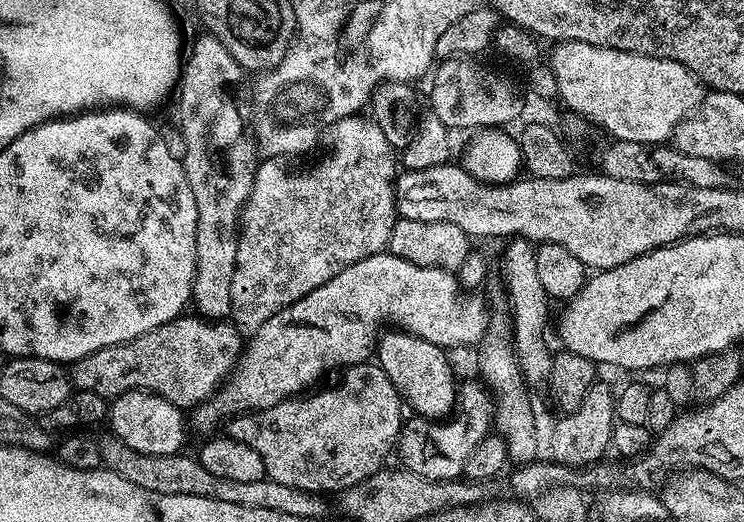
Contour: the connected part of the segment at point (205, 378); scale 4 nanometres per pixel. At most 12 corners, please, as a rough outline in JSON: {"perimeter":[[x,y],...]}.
{"perimeter":[[196,314],[102,346],[73,389],[131,388],[181,410],[232,370],[242,336]]}

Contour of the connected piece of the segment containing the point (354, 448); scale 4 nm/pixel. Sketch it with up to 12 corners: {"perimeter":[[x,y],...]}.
{"perimeter":[[376,362],[233,415],[265,477],[338,494],[385,467],[406,404]]}

